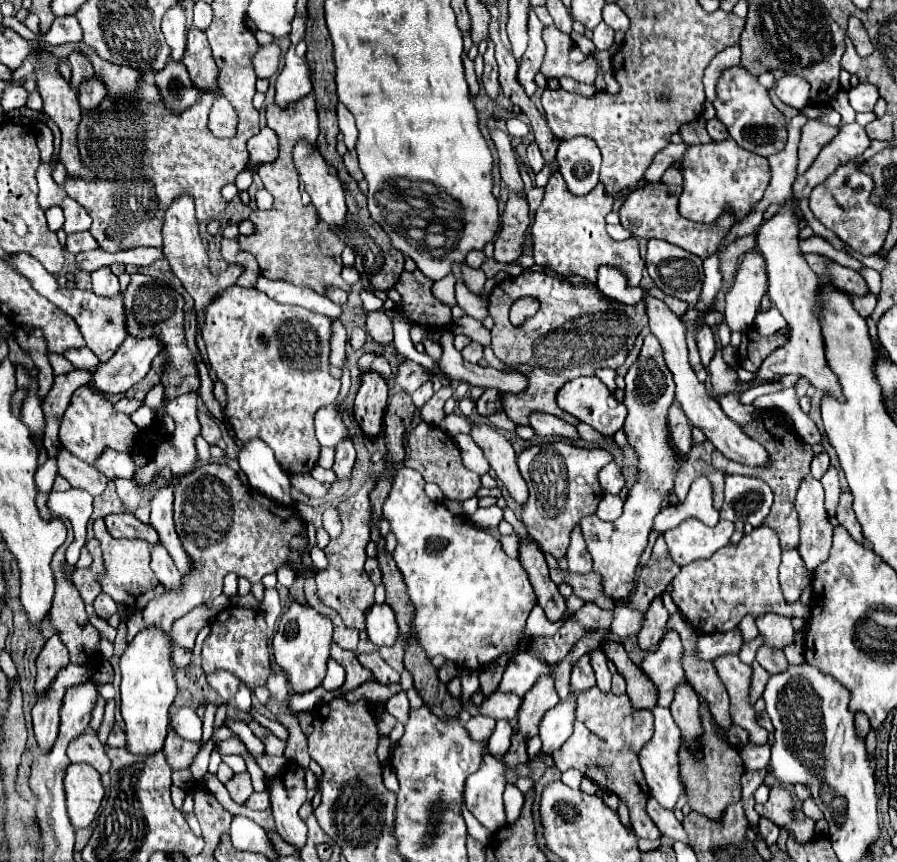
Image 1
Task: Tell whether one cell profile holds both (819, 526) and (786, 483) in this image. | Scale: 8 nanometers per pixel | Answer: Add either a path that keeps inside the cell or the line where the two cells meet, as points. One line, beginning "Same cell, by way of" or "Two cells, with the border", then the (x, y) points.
Two cells, with the border (797, 549), (799, 545), (799, 519), (795, 508), (795, 498), (800, 483), (807, 476), (810, 475)

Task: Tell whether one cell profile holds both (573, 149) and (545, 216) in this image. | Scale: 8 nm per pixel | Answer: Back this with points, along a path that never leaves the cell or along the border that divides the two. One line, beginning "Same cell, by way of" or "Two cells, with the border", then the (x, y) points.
Two cells, with the border (558, 171), (562, 174), (565, 186), (567, 186), (568, 191), (572, 195), (587, 195), (594, 187), (598, 186), (599, 182)

